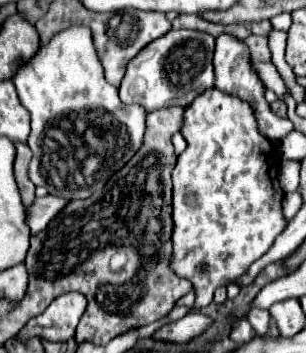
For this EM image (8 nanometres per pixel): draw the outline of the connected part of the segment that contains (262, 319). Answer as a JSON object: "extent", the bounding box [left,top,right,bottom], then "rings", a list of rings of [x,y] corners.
{"extent":[246,307,270,337],"rings":[[[252,307],[252,309],[246,313],[246,319],[248,319],[248,323],[254,327],[254,331],[256,331],[258,337],[262,337],[262,335],[268,331],[268,323],[270,323],[270,313],[268,313],[268,311]]]}

